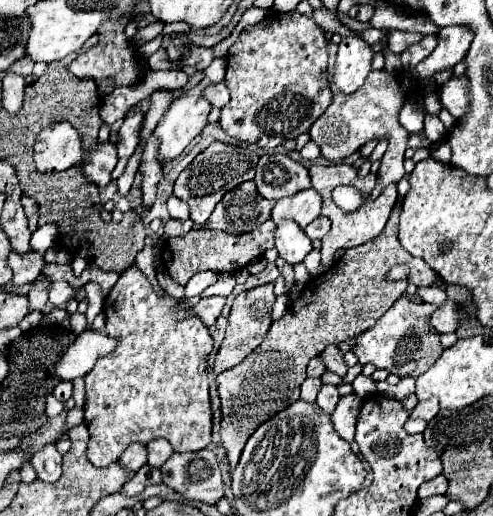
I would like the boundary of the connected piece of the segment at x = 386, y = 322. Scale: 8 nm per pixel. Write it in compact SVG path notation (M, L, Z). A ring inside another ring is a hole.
M400 296L372 328L356 336L354 352L358 354L360 362L362 364L370 362L376 368L384 368L402 378L406 376L418 378L420 374L424 374L444 350L440 346L440 334L430 326L430 316L434 310L436 310L434 304L414 302L408 296Z

